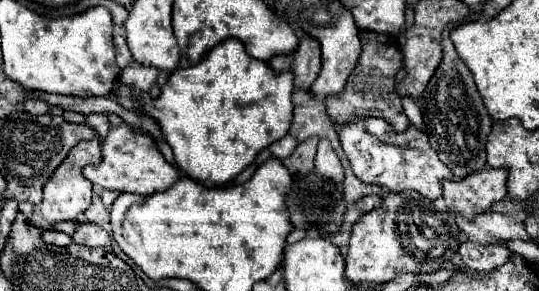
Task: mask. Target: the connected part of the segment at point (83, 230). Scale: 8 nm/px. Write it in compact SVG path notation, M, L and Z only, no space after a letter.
M81 223L79 229L73 233L73 241L85 247L101 247L101 249L107 249L111 245L109 233L93 223Z

